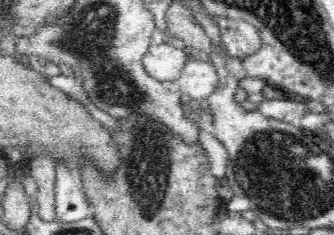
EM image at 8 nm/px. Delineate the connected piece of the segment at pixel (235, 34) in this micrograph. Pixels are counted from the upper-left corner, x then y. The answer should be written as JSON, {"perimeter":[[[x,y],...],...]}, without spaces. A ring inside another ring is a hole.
{"perimeter":[[[220,17],[217,18],[217,23],[225,54],[242,59],[260,49],[260,32],[246,21]]]}

